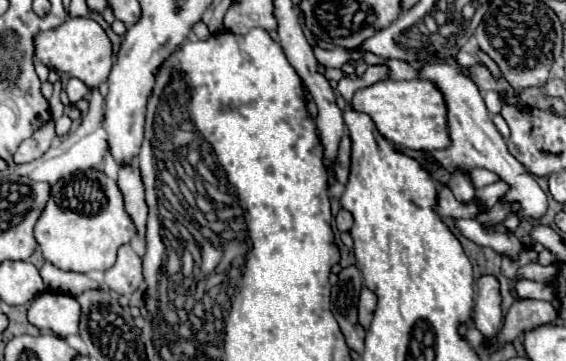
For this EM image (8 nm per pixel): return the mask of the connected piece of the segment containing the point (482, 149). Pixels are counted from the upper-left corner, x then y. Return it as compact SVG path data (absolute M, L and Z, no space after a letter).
M423 63L421 69L417 71L419 79L431 81L433 85L437 85L437 89L441 91L441 95L445 97L445 105L447 105L447 125L449 125L449 135L451 135L451 145L447 149L435 151L435 159L449 171L469 171L469 165L477 165L477 167L485 167L489 171L495 171L503 181L507 181L511 185L511 189L505 193L507 201L517 201L521 205L521 217L525 219L517 231L531 231L531 225L535 219L539 219L541 215L545 215L547 211L547 197L541 191L541 187L537 185L535 177L529 175L523 165L509 153L507 143L503 141L503 137L499 135L499 131L495 129L485 103L479 95L477 85L455 65L449 63Z

